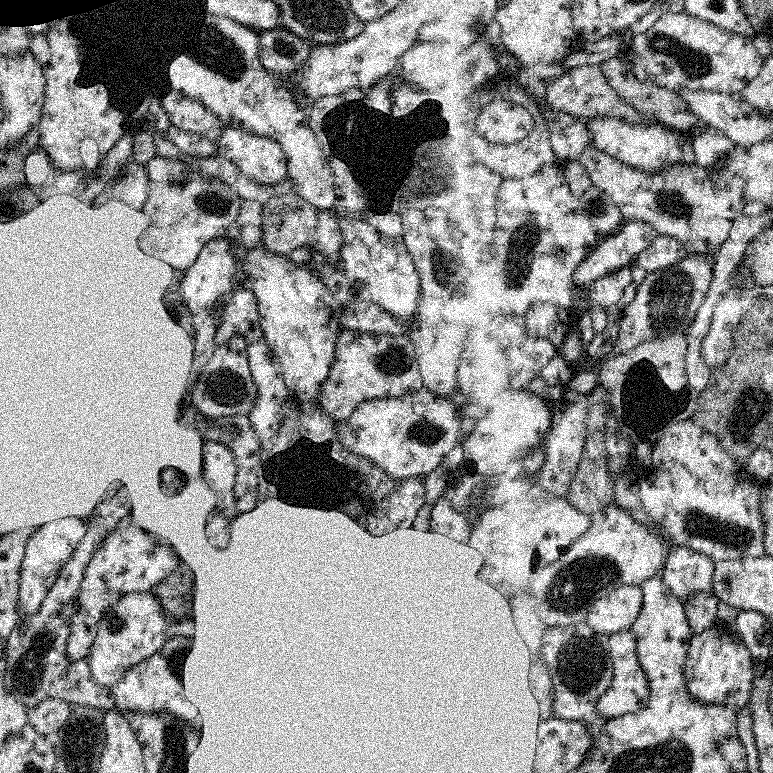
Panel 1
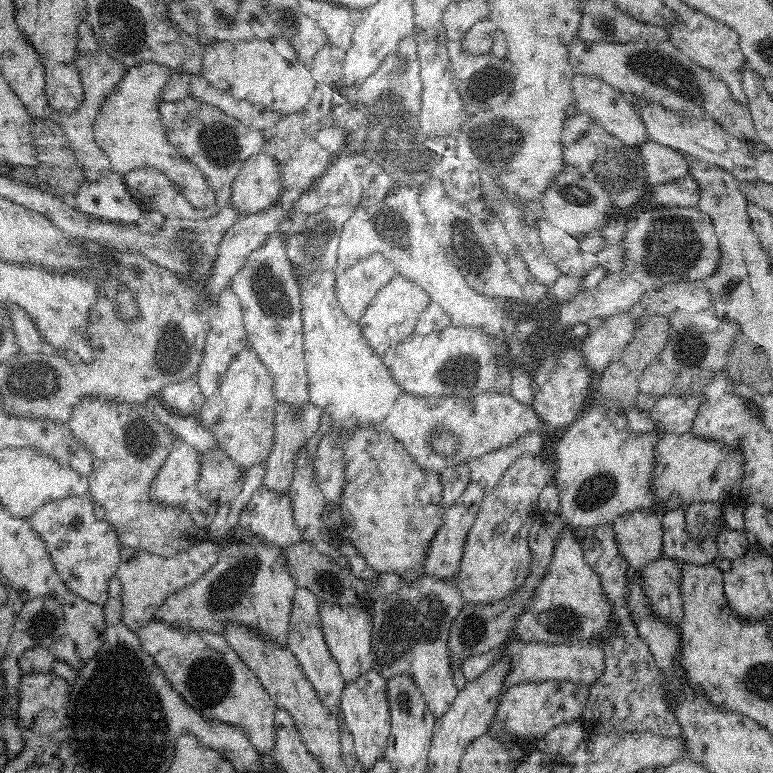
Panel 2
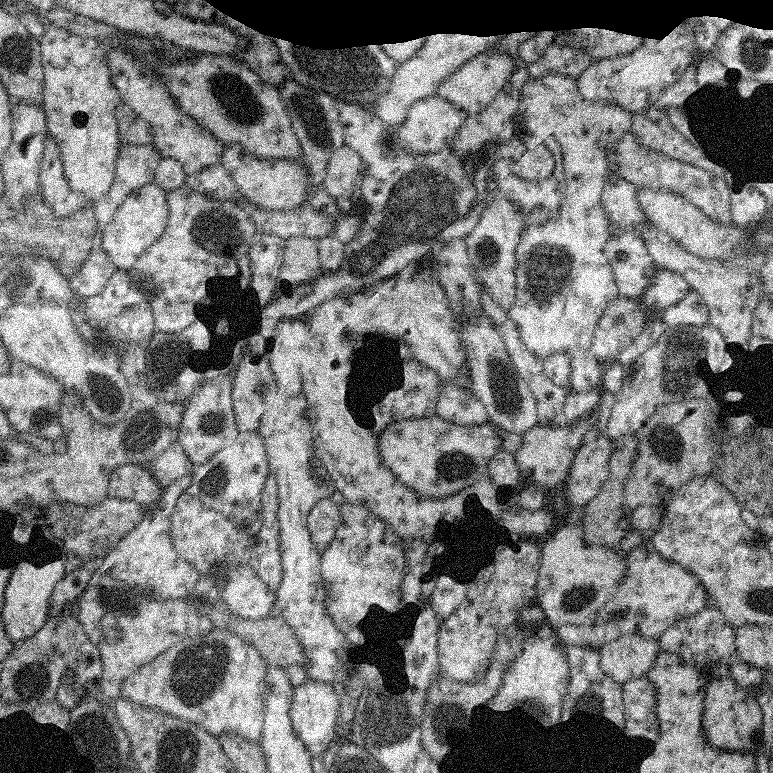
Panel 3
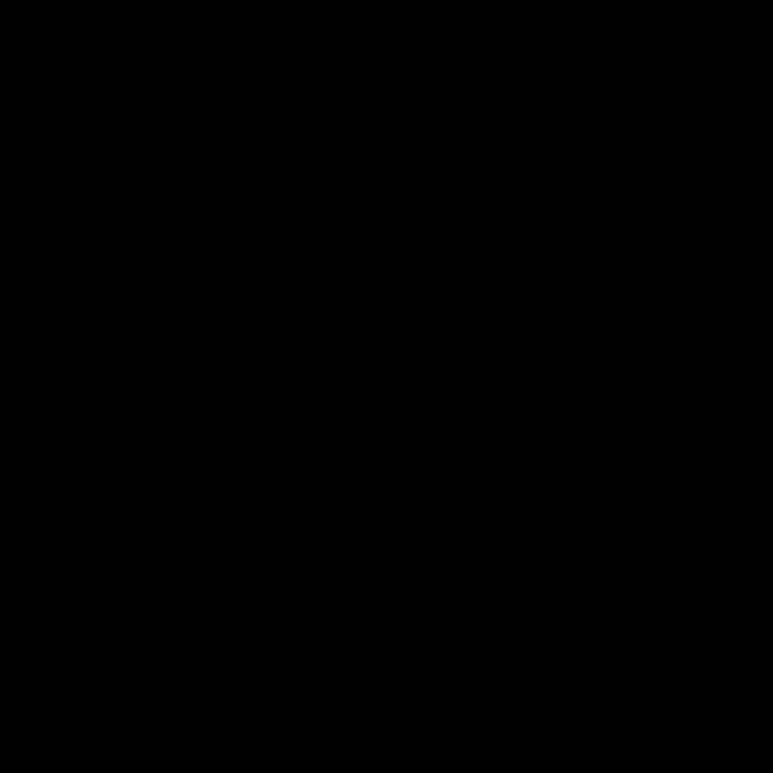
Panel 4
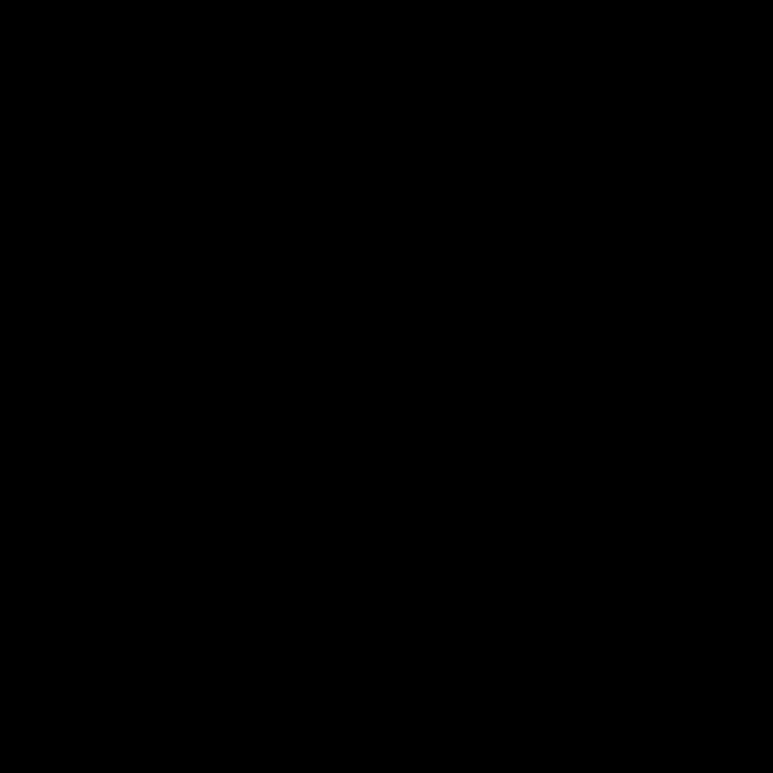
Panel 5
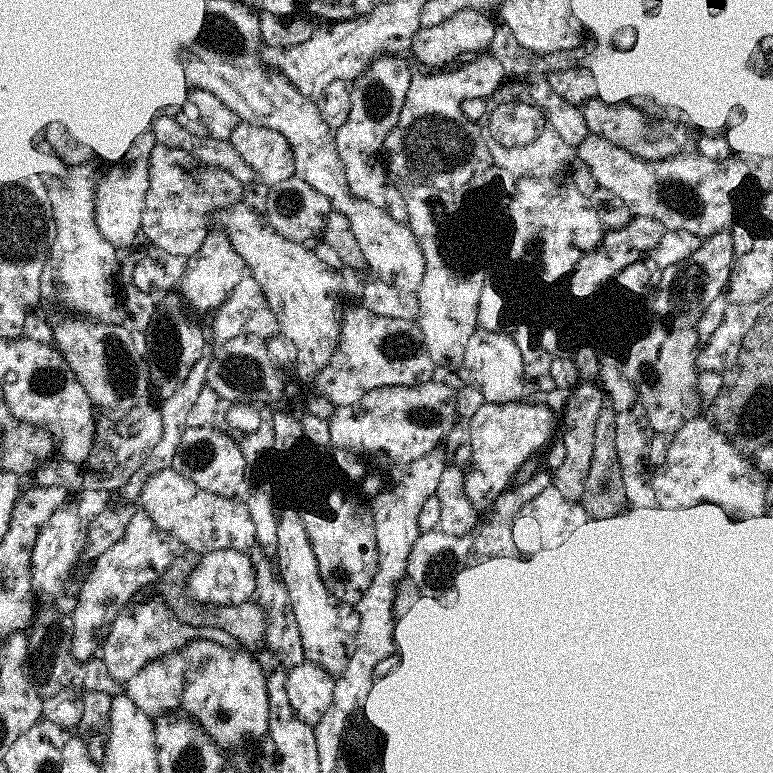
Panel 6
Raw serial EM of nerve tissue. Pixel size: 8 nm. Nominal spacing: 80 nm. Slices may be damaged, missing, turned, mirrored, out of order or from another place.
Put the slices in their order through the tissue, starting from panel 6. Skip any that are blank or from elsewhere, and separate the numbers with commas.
6, 1, 3, 2

